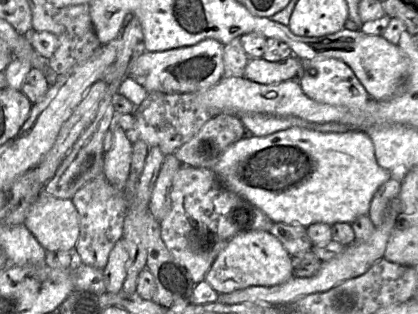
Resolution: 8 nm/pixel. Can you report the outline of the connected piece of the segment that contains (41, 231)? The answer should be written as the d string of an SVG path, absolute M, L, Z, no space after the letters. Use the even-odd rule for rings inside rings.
M41 193L27 211L25 227L46 251L74 250L79 236L79 215L71 199L59 199Z

